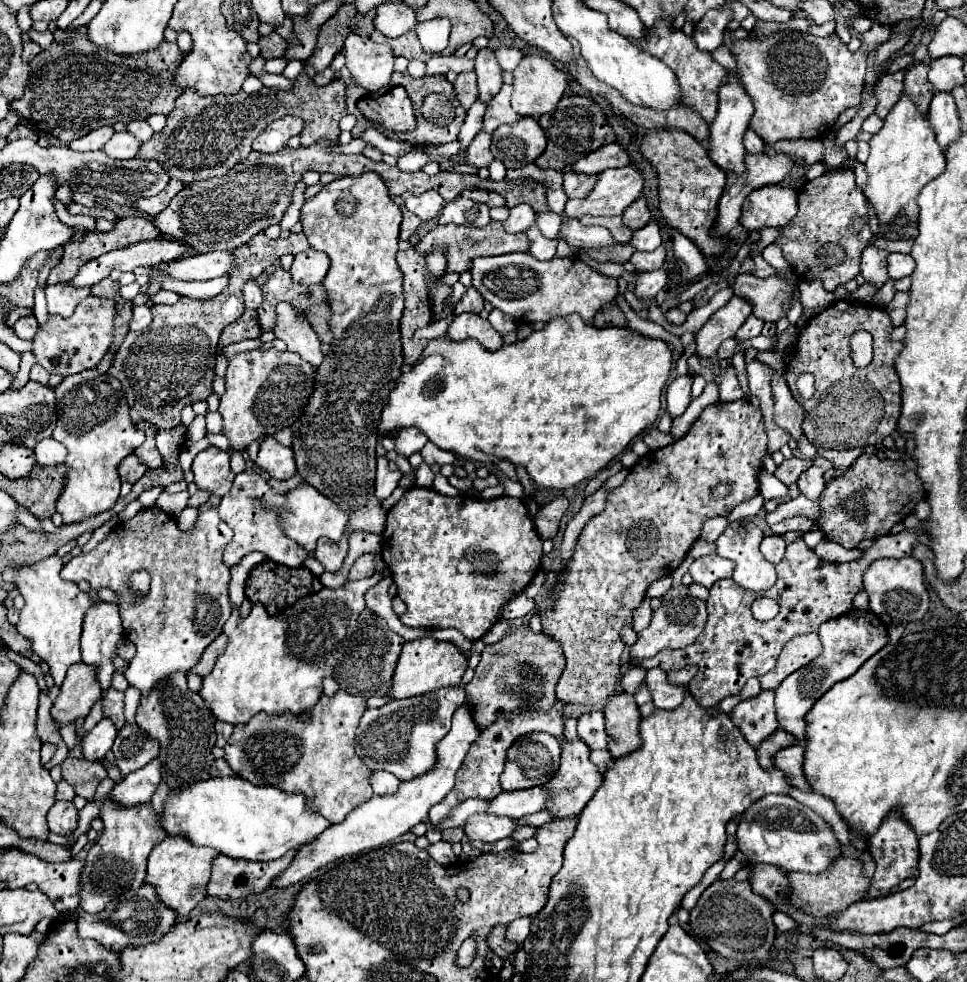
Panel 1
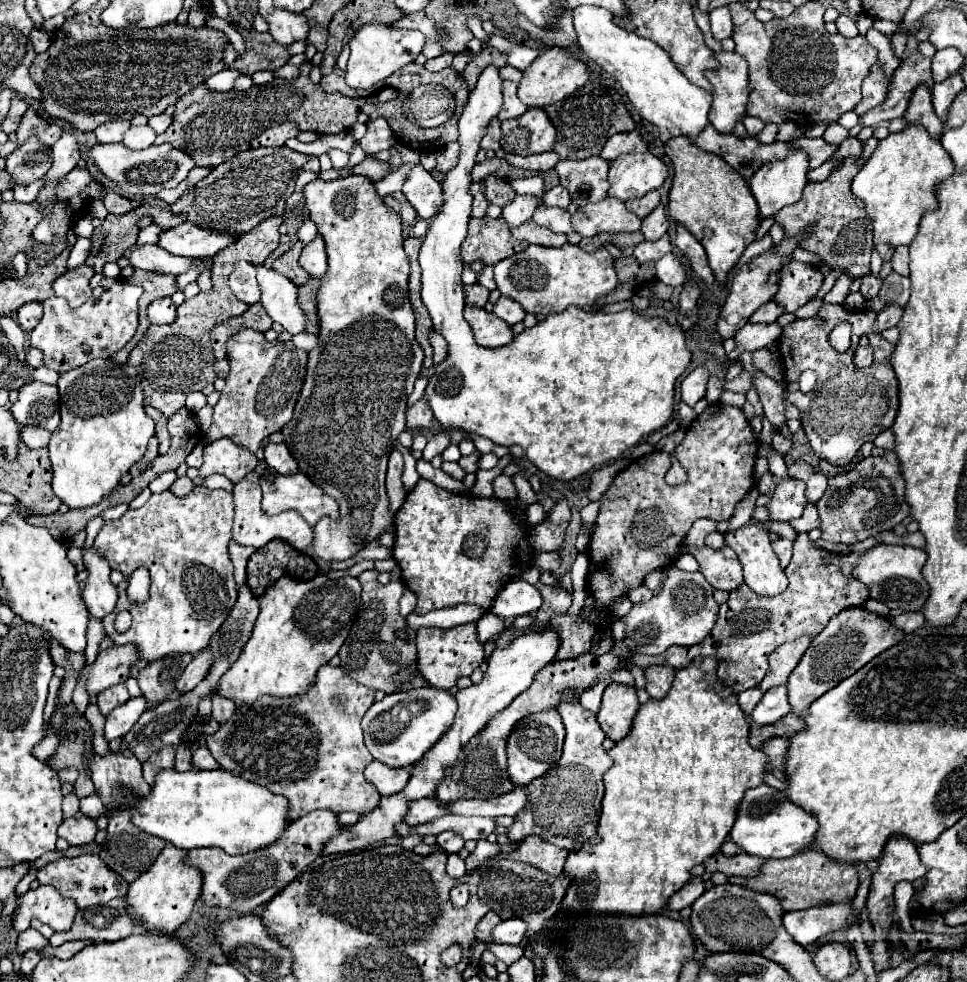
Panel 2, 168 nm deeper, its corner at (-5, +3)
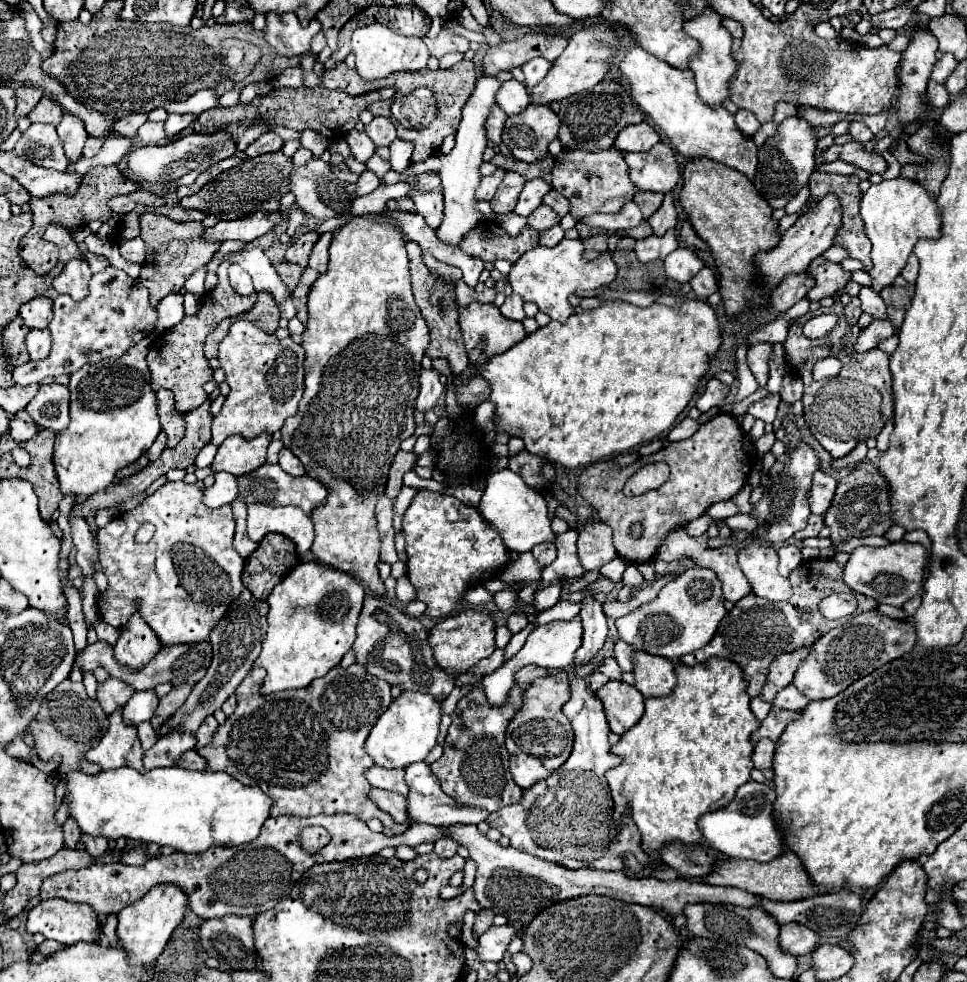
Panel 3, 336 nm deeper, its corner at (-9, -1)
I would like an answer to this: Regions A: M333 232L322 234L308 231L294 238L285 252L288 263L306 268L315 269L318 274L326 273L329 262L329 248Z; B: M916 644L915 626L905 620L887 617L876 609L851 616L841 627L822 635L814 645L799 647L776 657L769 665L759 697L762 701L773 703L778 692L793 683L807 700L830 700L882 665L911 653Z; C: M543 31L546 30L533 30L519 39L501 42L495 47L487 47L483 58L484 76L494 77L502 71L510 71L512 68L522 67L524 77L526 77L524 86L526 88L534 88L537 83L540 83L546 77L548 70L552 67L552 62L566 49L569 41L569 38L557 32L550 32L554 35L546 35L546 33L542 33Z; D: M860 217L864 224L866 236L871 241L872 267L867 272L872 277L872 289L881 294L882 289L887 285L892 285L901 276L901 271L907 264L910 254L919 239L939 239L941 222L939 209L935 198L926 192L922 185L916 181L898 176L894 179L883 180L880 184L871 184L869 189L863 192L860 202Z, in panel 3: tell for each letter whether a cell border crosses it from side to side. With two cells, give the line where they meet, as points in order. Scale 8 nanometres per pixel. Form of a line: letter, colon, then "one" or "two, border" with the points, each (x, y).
A: two, border (320, 234), (309, 252), (307, 265)
B: two, border (811, 646), (806, 656), (799, 663), (792, 679), (793, 682)
C: two, border (551, 62), (543, 56), (538, 56), (530, 58), (520, 66)
D: one

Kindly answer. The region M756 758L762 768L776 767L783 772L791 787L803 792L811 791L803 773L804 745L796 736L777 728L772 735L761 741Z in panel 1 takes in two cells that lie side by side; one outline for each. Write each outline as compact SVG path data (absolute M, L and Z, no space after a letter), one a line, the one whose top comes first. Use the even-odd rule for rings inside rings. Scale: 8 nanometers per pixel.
M777 728L772 735L767 736L765 740L761 741L761 744L759 744L756 749L758 764L760 764L762 768L772 767L773 755L785 747L794 745L796 742L796 736L791 735L789 732L786 732L786 730Z
M796 742L792 746L783 748L773 755L773 766L783 772L786 780L789 781L791 787L799 788L803 792L811 791L805 774L803 773L804 762L804 745Z

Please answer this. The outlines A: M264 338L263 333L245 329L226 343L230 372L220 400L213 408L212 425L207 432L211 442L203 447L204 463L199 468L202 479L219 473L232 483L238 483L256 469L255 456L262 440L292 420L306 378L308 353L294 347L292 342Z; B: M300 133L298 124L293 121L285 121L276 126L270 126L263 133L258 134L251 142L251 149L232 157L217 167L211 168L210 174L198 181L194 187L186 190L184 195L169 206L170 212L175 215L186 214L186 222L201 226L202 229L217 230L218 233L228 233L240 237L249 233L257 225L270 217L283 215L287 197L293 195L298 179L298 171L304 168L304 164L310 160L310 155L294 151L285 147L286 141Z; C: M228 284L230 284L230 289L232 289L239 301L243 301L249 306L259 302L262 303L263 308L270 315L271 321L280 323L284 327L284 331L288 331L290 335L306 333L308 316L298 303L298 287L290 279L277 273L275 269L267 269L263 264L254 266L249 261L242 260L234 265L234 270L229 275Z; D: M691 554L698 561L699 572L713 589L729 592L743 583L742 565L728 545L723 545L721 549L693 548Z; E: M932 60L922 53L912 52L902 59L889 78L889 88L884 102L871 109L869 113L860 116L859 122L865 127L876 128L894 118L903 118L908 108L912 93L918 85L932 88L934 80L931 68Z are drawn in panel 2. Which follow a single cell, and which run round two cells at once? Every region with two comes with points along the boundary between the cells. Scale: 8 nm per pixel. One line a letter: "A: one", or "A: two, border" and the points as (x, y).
A: two, border (211, 440), (227, 437), (235, 444), (246, 448), (254, 456)
B: two, border (284, 146), (267, 146), (251, 149)
C: two, border (255, 266), (254, 271), (260, 289), (259, 301)
D: one
E: one

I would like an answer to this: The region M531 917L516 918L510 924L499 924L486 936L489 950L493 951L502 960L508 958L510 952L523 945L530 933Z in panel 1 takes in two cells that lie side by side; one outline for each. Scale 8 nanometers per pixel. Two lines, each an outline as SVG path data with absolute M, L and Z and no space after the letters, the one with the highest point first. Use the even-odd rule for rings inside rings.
M531 917L516 918L506 925L505 940L522 946L524 940L529 936L531 923Z
M499 924L493 929L490 929L490 932L486 936L486 943L489 950L492 950L497 956L500 956L502 960L508 958L509 953L519 947L517 944L507 942L505 940L505 933L506 925Z

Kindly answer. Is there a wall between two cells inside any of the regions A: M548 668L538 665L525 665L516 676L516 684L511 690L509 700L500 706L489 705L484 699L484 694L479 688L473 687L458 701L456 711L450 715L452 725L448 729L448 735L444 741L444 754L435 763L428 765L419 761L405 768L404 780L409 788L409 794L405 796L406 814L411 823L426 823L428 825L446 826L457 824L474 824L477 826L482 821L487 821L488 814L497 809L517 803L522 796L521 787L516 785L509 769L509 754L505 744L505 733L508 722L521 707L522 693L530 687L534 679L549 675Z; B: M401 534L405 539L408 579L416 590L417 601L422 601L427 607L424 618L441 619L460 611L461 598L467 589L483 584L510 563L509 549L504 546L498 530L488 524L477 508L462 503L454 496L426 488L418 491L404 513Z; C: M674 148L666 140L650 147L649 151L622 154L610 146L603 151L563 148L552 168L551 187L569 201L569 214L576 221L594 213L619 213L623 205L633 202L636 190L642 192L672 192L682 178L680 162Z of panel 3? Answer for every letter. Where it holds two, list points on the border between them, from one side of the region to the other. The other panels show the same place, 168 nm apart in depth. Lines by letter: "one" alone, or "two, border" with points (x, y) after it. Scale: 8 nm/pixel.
A: two, border (429, 765), (439, 786), (450, 797), (459, 804), (489, 812)
B: one
C: two, border (624, 154), (623, 159), (628, 168), (629, 179), (636, 189)

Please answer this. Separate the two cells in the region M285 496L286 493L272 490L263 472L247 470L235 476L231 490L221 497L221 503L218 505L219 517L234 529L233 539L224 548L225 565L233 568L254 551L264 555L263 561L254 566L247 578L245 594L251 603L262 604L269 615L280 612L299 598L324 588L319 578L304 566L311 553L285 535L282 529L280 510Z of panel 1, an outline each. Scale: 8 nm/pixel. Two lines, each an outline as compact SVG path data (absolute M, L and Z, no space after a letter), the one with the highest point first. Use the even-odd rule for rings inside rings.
M259 470L243 471L235 476L231 490L221 497L221 503L218 505L219 517L234 529L233 539L227 543L223 554L224 563L228 568L233 568L247 554L254 551L270 558L273 563L284 564L289 568L304 565L311 553L285 535L280 523L280 510L285 496L286 493L274 492L267 482L267 476Z
M264 557L263 561L260 564L256 564L251 570L246 581L245 594L251 603L262 604L265 611L269 615L273 615L287 608L299 598L318 592L321 588L324 588L323 583L306 566L289 568L284 564L273 563L273 560Z

